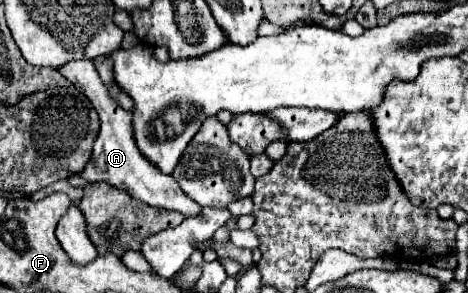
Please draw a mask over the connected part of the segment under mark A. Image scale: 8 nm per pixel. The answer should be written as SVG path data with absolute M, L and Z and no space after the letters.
M80 59L80 61L70 61L66 65L62 65L58 69L66 79L70 79L82 93L86 93L86 97L90 97L90 101L94 103L94 107L98 109L100 115L100 133L98 139L94 141L94 151L92 157L88 161L88 165L76 173L78 177L82 177L88 183L96 183L96 181L106 181L118 189L126 189L132 197L152 205L152 207L162 207L162 209L174 209L184 213L186 217L192 217L194 213L198 213L198 209L202 209L198 203L190 201L190 197L186 197L186 193L180 189L178 181L174 181L172 175L162 173L156 165L152 165L138 149L136 139L134 139L134 125L132 125L132 115L128 111L124 111L108 93L106 85L102 83L94 63L90 59Z

